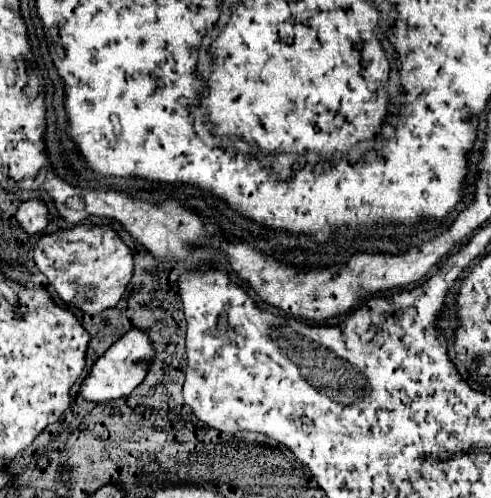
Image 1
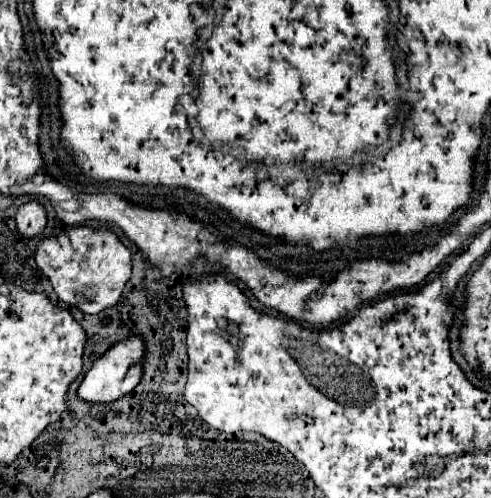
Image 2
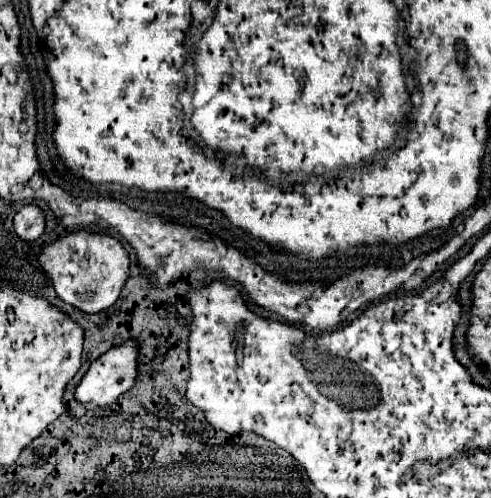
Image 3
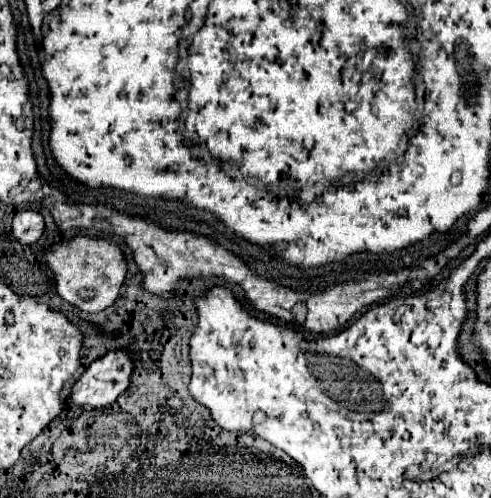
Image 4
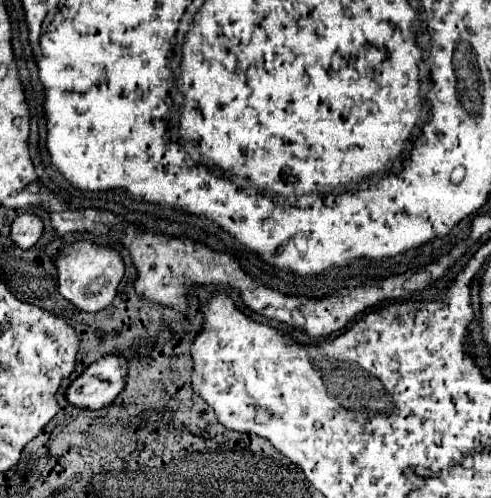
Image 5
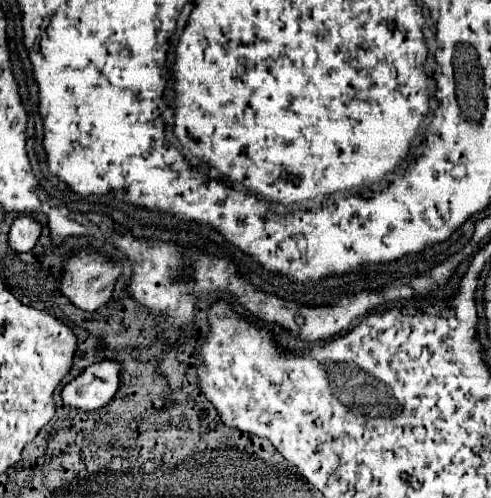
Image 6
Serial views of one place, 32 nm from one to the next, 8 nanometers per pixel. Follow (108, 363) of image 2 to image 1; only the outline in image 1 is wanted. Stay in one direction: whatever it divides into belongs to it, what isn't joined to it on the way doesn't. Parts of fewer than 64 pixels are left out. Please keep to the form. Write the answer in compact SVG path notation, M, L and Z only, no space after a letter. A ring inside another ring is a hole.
M132 328L118 342L114 342L102 358L96 360L96 364L92 366L88 378L80 388L80 394L92 402L110 402L116 398L124 398L146 378L154 358L156 352L152 352L152 340L148 340L148 332Z

